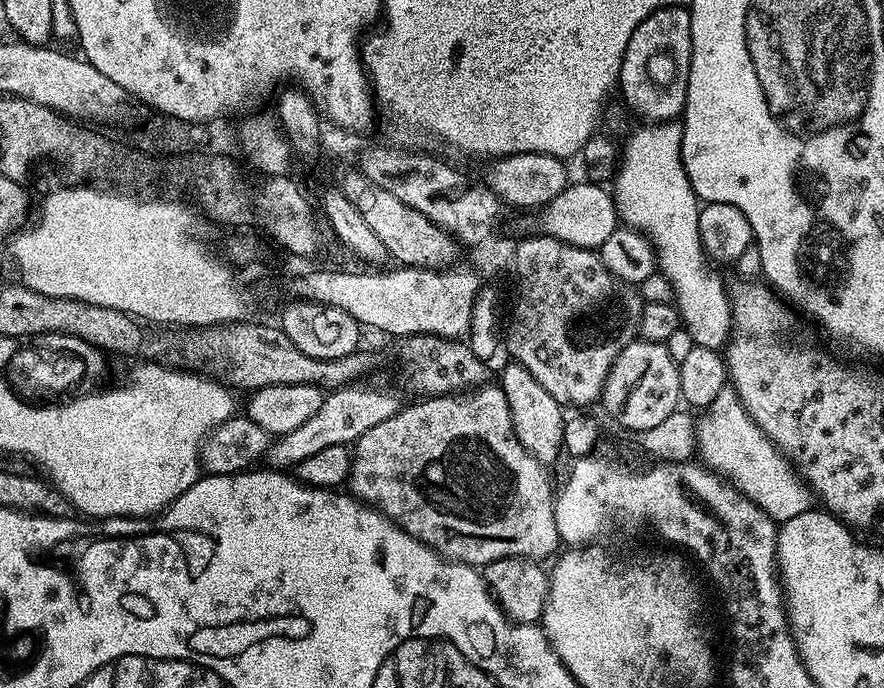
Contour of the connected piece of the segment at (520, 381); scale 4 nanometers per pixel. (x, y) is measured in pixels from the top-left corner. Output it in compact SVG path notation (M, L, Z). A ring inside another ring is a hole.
M508 362L508 365L500 372L498 379L499 388L506 394L506 402L510 406L510 418L514 426L514 434L518 442L545 466L552 466L552 463L559 458L560 452L565 451L564 446L564 421L566 419L565 409L550 394L541 383L534 378L526 366L517 362Z

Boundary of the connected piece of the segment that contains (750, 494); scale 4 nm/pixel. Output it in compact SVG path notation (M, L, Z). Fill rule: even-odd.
M731 386L718 390L718 398L699 413L696 425L696 452L704 467L712 469L733 484L770 519L783 522L813 507L811 488L800 479L792 463L766 438L764 431L750 418L738 394Z

